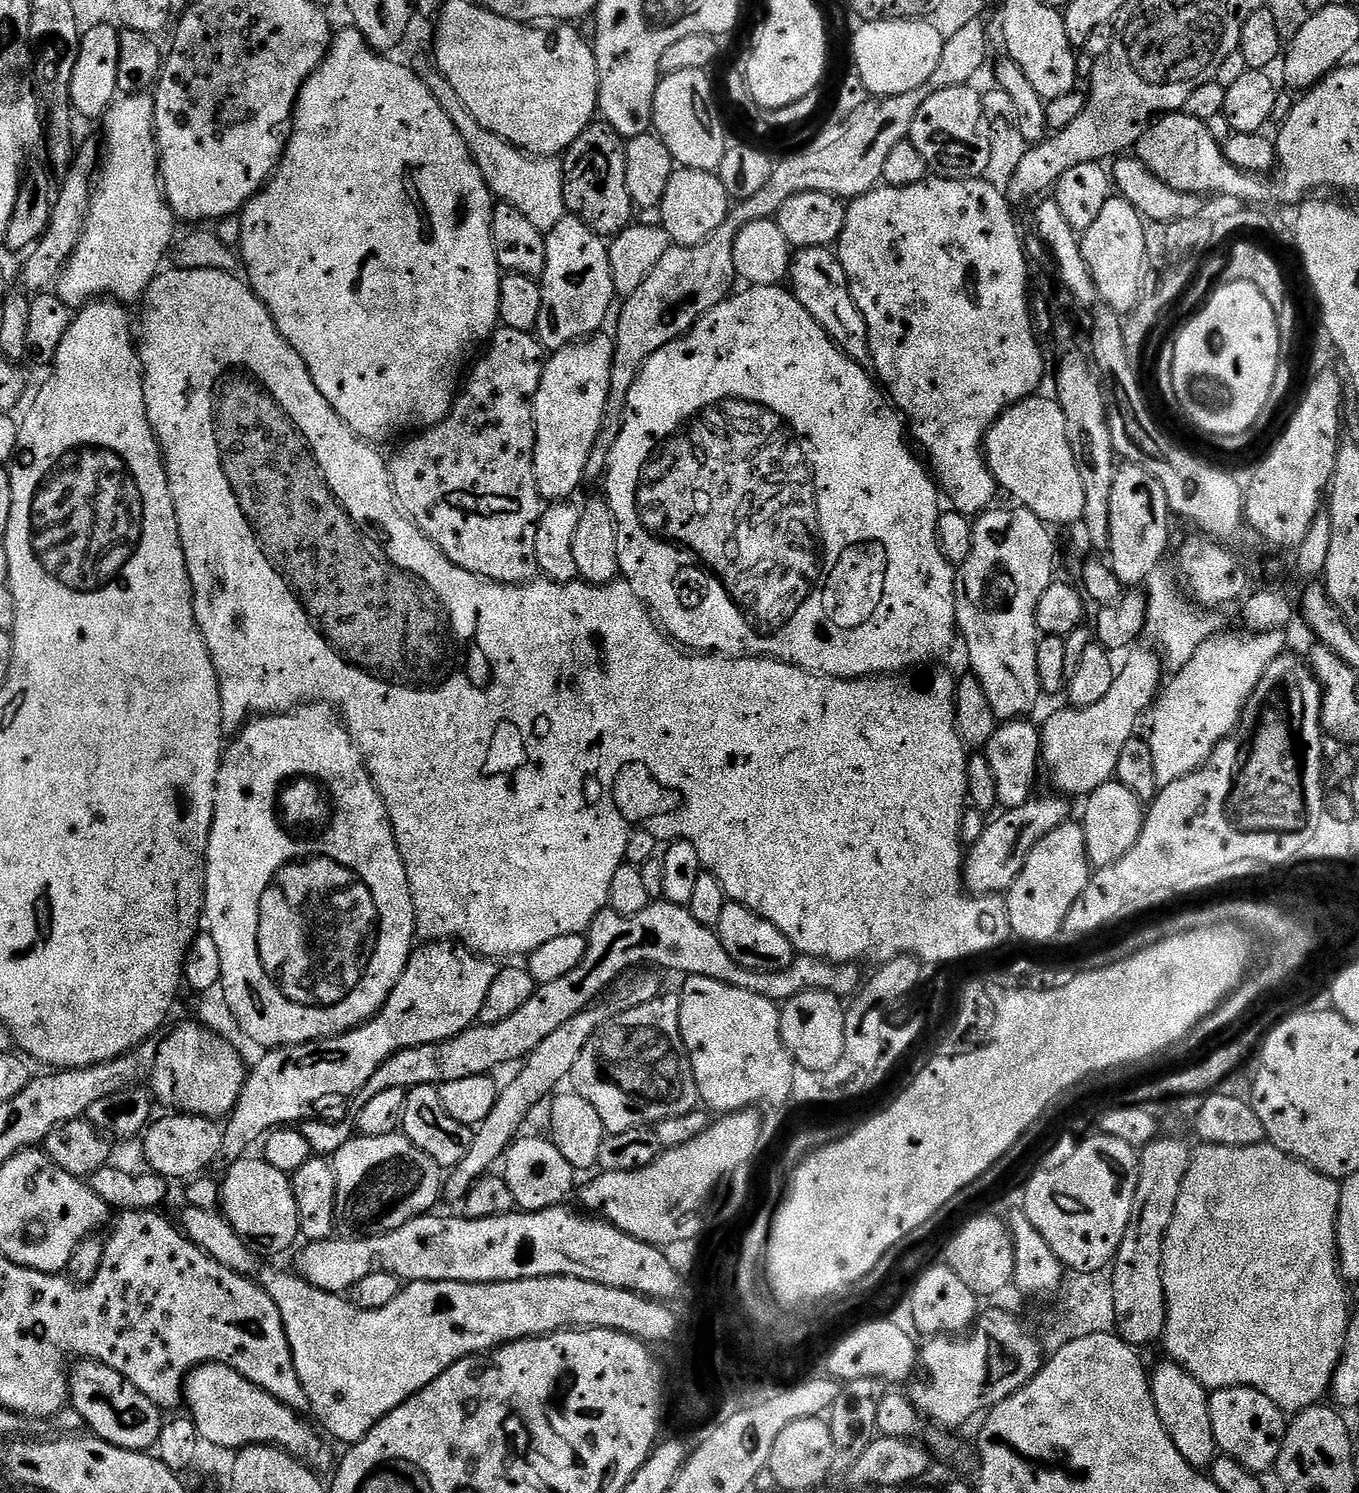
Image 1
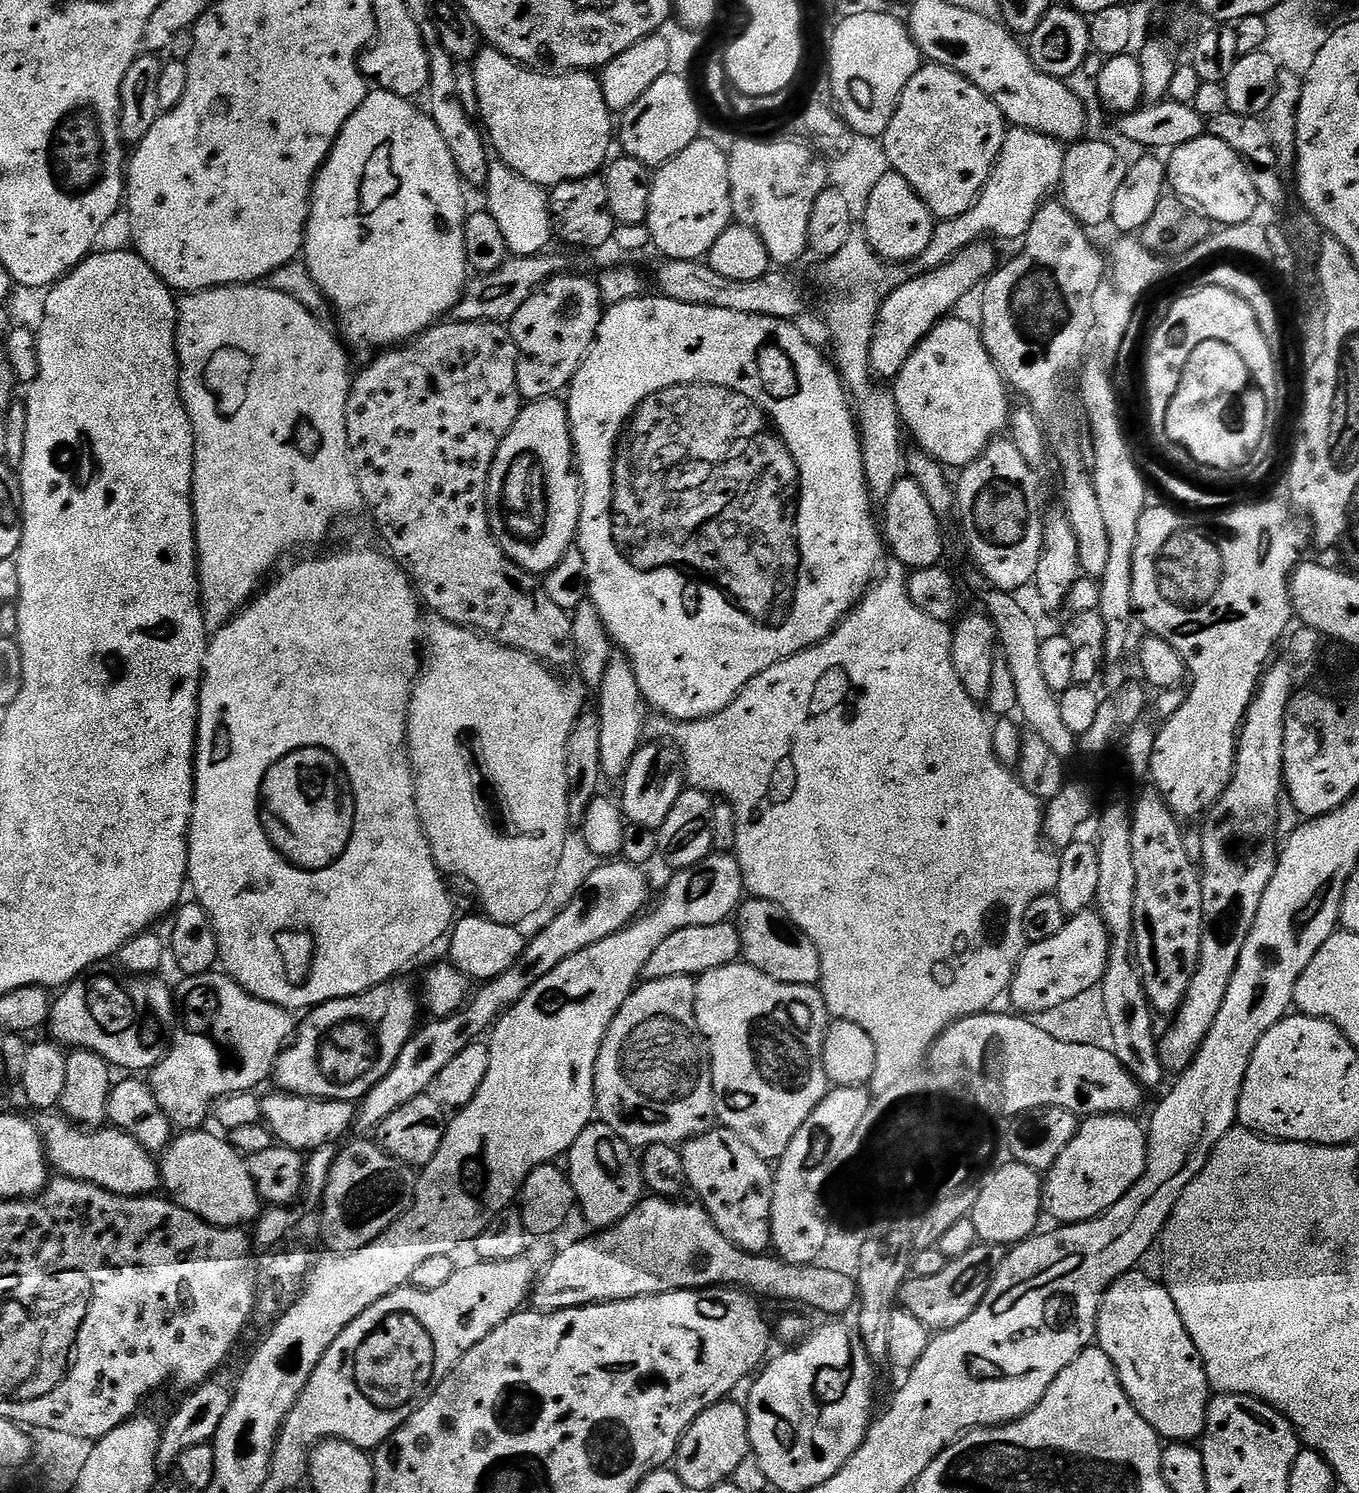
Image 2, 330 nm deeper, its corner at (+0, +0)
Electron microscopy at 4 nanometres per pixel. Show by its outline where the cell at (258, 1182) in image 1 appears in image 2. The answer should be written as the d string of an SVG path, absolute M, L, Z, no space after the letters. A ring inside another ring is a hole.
M188 1130L177 1135L164 1149L159 1161L163 1191L173 1204L190 1210L215 1228L244 1228L262 1211L262 1201L250 1178L248 1161L231 1142L205 1130Z

